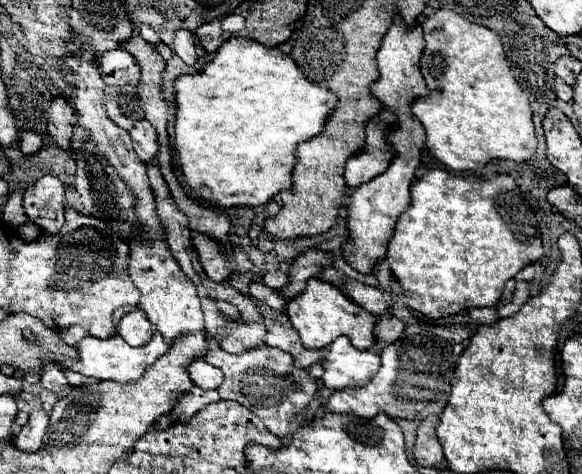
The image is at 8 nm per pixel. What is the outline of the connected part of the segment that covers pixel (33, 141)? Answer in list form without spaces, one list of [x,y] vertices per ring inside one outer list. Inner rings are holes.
[[[34,129],[22,133],[20,151],[22,151],[24,155],[34,155],[34,153],[38,153],[42,147],[44,147],[44,139],[42,139]]]

